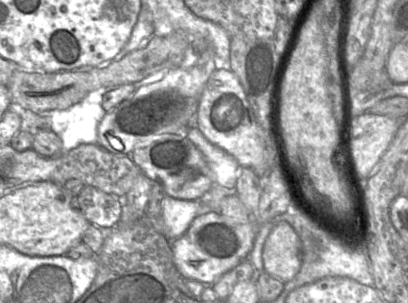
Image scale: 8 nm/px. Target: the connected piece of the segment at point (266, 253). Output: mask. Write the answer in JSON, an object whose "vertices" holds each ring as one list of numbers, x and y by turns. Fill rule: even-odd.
{"vertices":[[285,221,277,223,267,236,262,249,263,271,287,283,302,264,302,242]]}

